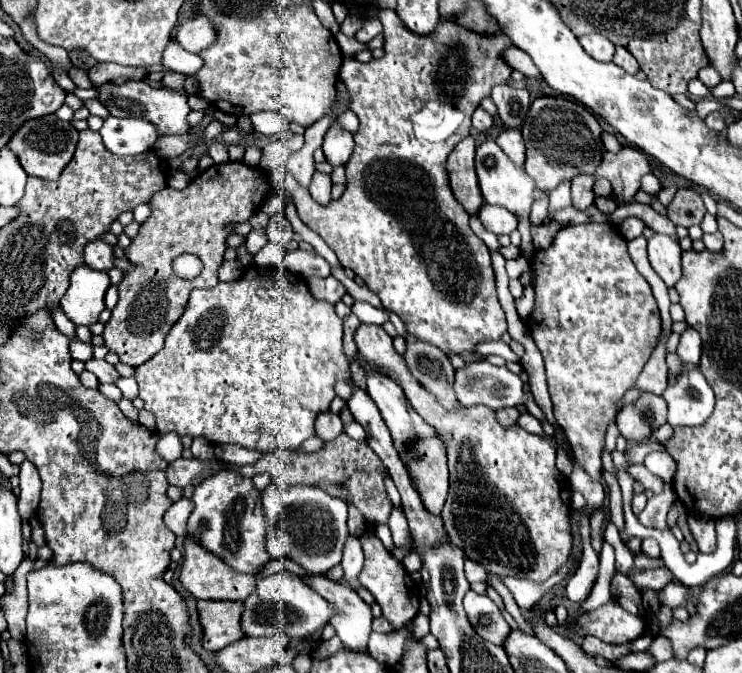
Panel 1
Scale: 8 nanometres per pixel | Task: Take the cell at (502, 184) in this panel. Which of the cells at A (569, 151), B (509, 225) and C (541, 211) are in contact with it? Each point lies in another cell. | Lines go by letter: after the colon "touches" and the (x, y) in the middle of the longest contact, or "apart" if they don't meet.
A: touches (530, 177)
B: touches (505, 208)
C: touches (529, 212)

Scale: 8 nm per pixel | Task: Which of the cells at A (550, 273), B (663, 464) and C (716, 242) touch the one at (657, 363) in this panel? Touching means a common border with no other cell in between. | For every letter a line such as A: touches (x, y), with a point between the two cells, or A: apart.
A: touches (647, 360)
B: apart
C: apart

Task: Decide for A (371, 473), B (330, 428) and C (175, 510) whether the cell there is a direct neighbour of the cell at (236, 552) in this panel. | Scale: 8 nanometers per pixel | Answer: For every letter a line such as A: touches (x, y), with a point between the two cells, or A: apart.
A: touches (239, 473)
B: apart
C: touches (189, 516)

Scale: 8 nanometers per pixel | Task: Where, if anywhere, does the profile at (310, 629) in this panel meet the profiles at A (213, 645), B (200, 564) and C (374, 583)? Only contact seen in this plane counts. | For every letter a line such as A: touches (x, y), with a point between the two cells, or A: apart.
A: touches (241, 620)
B: touches (251, 592)
C: apart

